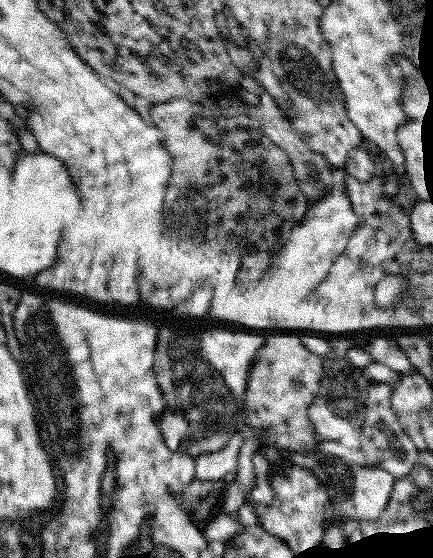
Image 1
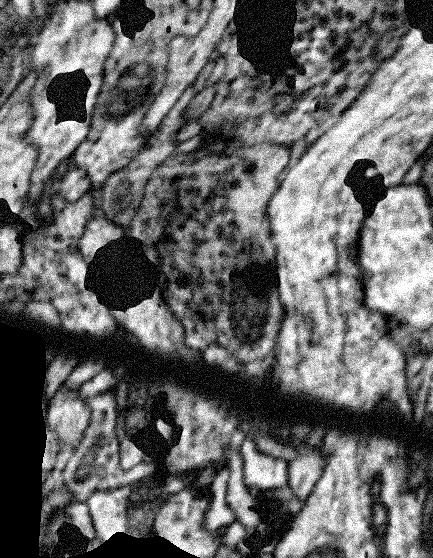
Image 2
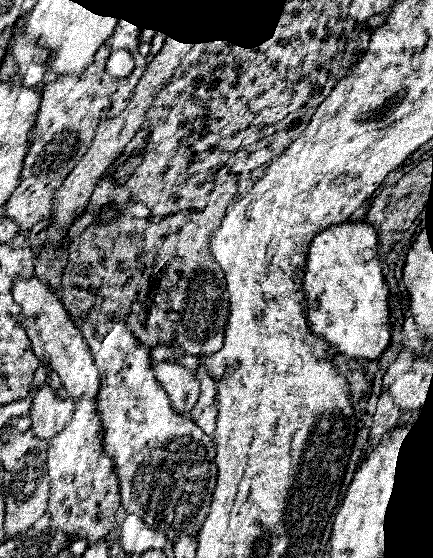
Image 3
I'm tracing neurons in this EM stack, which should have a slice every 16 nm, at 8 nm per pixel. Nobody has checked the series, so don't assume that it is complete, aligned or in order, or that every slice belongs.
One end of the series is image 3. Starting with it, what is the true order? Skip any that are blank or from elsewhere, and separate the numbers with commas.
3, 2, 1

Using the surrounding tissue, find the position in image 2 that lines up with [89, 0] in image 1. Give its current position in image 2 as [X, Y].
[351, 39]

